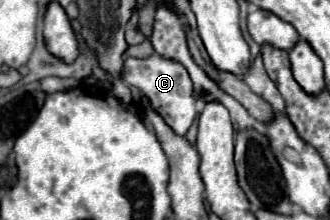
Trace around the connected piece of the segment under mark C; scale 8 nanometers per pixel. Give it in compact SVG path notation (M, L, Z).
M151 54L149 58L127 58L123 68L123 82L139 88L141 94L149 98L151 106L163 116L163 120L177 134L185 136L197 116L197 110L193 98L193 82L189 80L189 72L185 72L183 64L177 64L177 60L165 60L165 56L157 54Z

